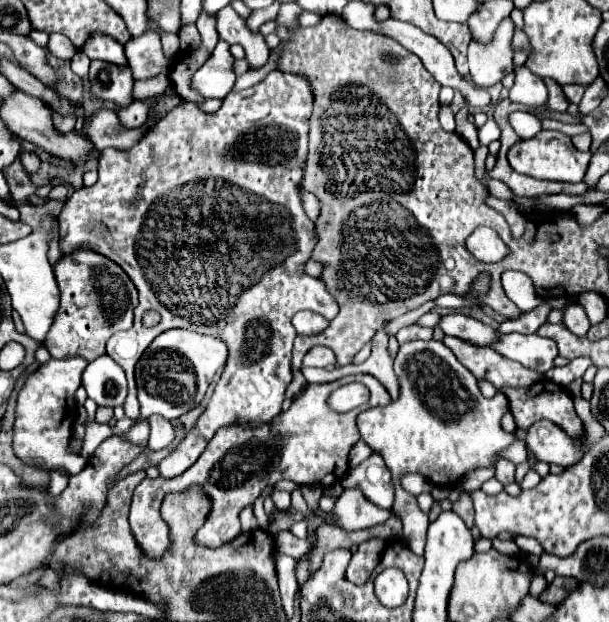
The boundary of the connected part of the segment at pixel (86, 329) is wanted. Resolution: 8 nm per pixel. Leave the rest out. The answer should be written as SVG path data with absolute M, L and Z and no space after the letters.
M91 249L61 255L53 265L53 271L61 289L61 305L43 345L53 359L83 357L91 363L105 355L105 343L113 333L131 329L133 309L137 307L137 289L115 261Z

